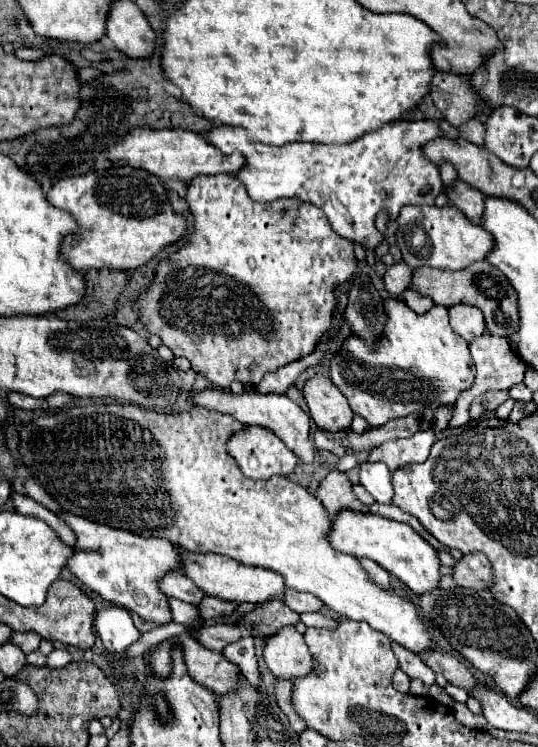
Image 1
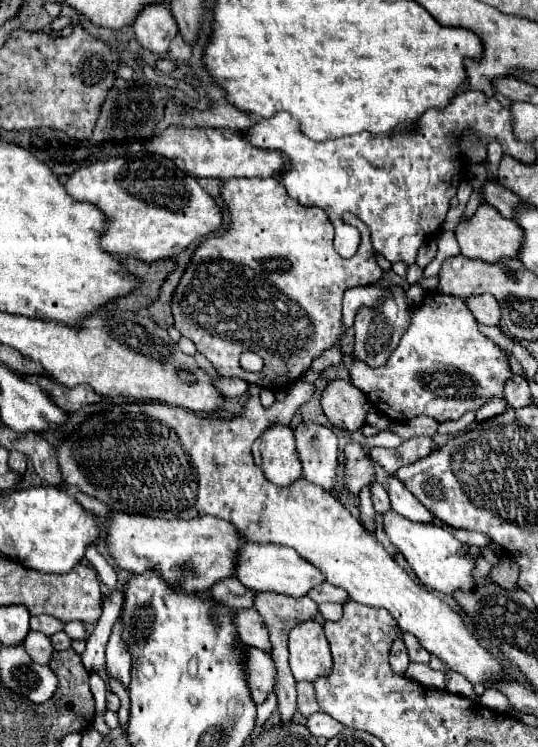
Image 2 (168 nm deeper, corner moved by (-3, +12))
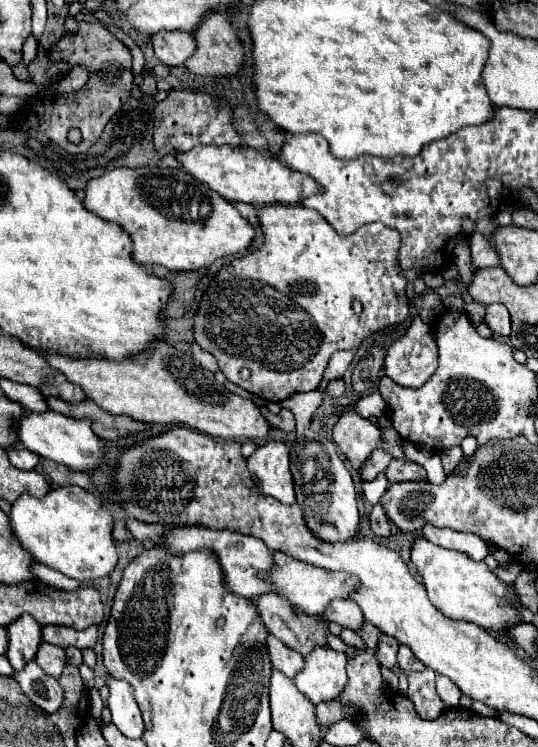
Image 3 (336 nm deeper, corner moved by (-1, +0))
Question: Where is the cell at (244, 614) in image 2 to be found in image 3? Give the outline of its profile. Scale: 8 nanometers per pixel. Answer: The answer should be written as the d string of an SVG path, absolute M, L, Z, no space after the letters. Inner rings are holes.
M268 636L268 652L276 670L284 672L288 678L294 678L304 668L304 658L298 652L292 652L276 636Z

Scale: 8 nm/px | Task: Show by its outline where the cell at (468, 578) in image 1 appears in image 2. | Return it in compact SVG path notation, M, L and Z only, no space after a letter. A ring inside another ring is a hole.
M504 558L500 564L492 566L488 578L492 582L496 582L498 586L502 586L502 588L516 588L518 586L516 584L516 576L518 576L518 566L512 560Z

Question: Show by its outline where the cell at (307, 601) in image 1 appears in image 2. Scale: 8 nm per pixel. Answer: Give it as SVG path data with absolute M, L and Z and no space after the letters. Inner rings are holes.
M318 584L316 588L312 588L308 592L308 596L316 602L316 604L322 604L322 602L340 602L344 604L348 600L348 594L346 590L338 588L338 586L330 586L330 584Z

